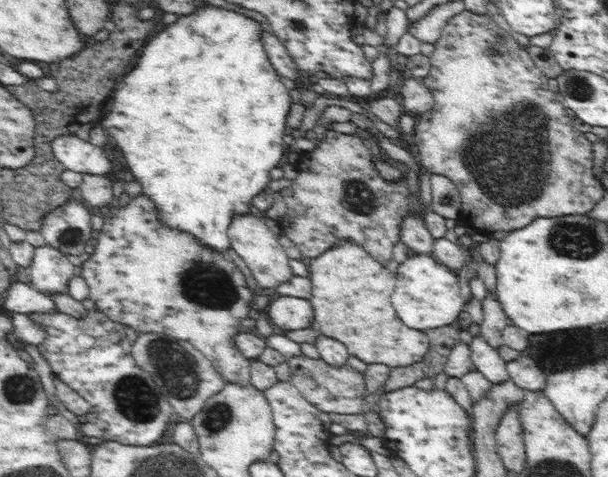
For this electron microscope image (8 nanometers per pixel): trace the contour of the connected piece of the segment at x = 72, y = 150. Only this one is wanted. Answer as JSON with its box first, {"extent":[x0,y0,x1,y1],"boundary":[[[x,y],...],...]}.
{"extent":[52,134,111,175],"boundary":[[[75,134],[53,138],[52,152],[64,169],[82,174],[105,175],[111,171],[111,161],[101,146],[95,146]]]}

